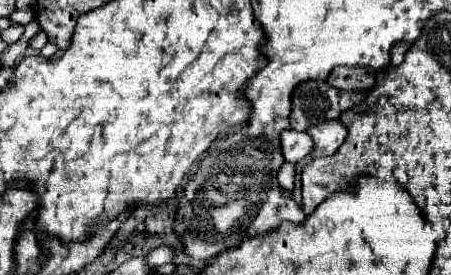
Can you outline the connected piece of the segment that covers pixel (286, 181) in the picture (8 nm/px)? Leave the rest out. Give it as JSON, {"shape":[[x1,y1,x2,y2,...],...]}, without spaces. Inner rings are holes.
{"shape":[[285,162,283,168,281,168,281,172,279,172,279,176,277,176,277,180,279,180,279,184,281,184,283,190,291,192,293,190,293,180,295,180,295,164]]}

